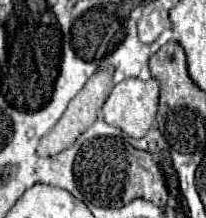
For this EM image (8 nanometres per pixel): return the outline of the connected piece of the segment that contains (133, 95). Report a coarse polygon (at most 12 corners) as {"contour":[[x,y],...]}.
{"contour":[[126,78],[102,106],[130,138],[148,134],[158,80]]}

